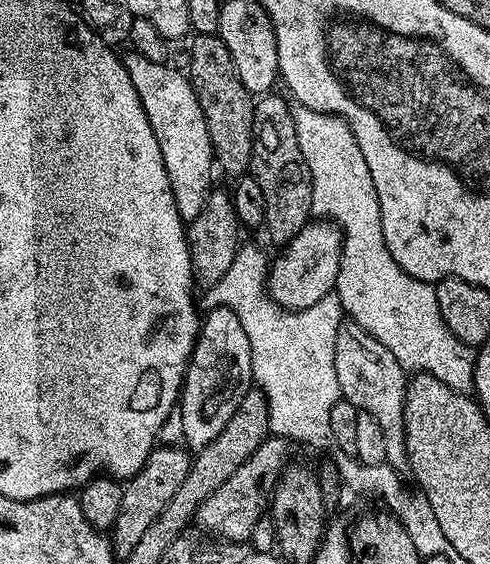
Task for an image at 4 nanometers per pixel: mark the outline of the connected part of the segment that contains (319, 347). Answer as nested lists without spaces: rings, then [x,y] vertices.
[[[240,244],[232,266],[225,271],[225,275],[217,284],[212,286],[213,301],[233,310],[245,330],[245,335],[248,336],[252,380],[267,397],[271,433],[288,441],[297,439],[317,449],[323,449],[333,443],[332,429],[327,422],[333,404],[342,398],[336,369],[337,331],[345,320],[341,299],[335,290],[331,290],[324,298],[313,303],[312,307],[297,310],[283,309],[267,293],[270,262],[270,256],[267,257],[259,246]]]

